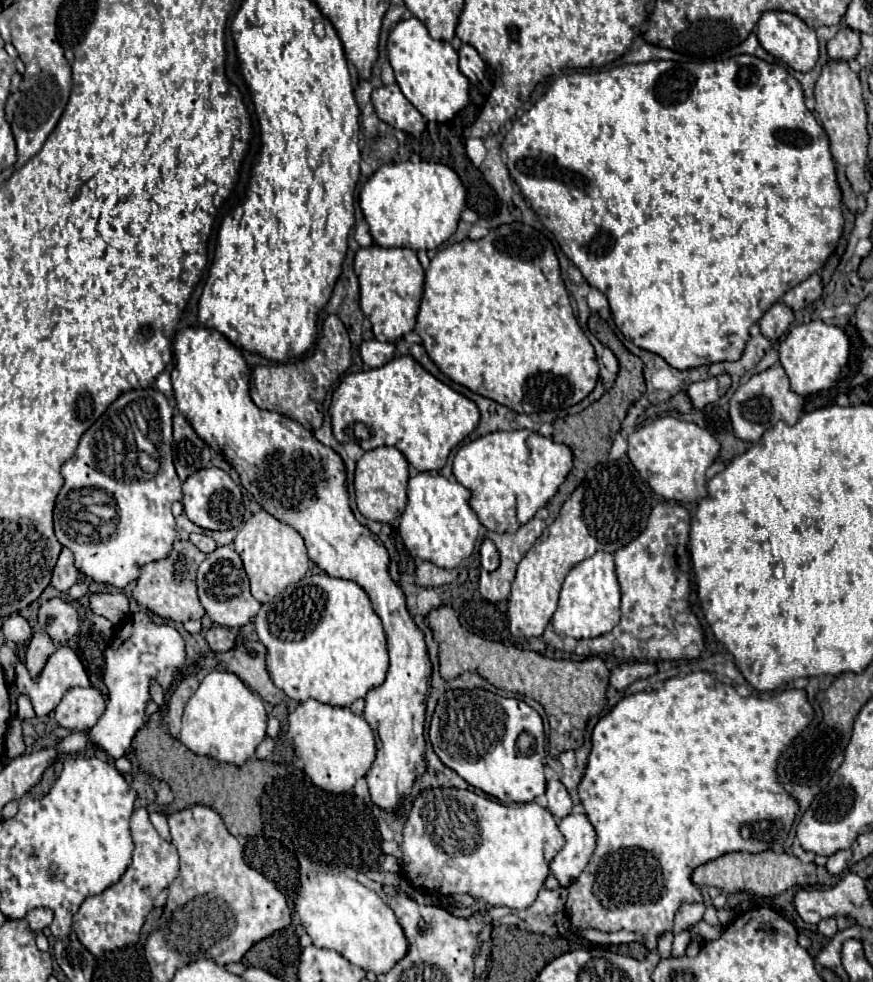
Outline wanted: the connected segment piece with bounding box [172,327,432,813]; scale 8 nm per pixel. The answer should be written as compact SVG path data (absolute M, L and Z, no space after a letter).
M186 327L186 329L182 329L182 333L176 335L174 353L176 353L176 365L174 365L174 369L172 369L172 387L174 387L176 407L178 407L178 411L188 419L188 423L192 425L192 429L196 431L196 435L200 435L200 437L202 437L214 451L218 451L218 453L224 453L224 451L232 449L232 451L236 453L236 461L234 461L234 457L228 457L226 461L238 471L244 489L254 497L254 501L256 501L266 513L270 513L270 515L276 517L278 521L282 521L282 523L294 527L294 529L302 535L302 539L306 541L308 557L310 557L320 569L324 569L324 571L326 571L328 575L332 575L332 577L350 579L350 581L358 583L358 585L368 593L368 597L370 597L370 601L372 601L372 605L374 605L374 611L378 613L378 617L380 617L382 623L384 623L384 631L386 631L386 637L388 637L390 669L388 669L386 681L384 681L382 685L378 685L378 687L374 687L374 689L368 691L368 695L366 695L366 707L364 707L364 719L368 721L368 725L376 727L376 733L378 733L378 739L380 739L376 761L374 761L374 765L370 767L370 771L368 771L368 775L366 775L368 791L370 791L372 803L378 805L382 811L390 813L390 809L396 809L398 803L400 803L400 793L398 793L398 791L410 791L412 785L414 785L414 781L416 781L420 775L424 775L424 771L426 771L426 739L424 739L424 723L426 723L426 693L428 693L428 681L430 681L430 677L432 677L432 665L430 665L430 659L428 659L428 649L426 649L424 633L416 627L412 615L410 615L408 609L406 609L406 595L404 595L404 591L400 589L400 585L396 585L396 583L392 581L392 577L390 577L390 573L388 573L390 555L388 555L384 543L378 539L378 535L374 535L368 527L364 527L360 521L356 521L356 517L354 517L354 513L352 513L352 509L350 509L350 499L348 499L348 489L346 489L346 467L344 467L344 461L340 459L340 455L338 455L334 449L322 445L322 443L312 435L312 431L304 429L300 423L296 423L296 421L292 421L292 419L288 419L288 417L284 417L284 415L280 415L280 413L276 413L276 411L264 411L264 409L258 409L258 407L254 405L254 401L250 399L250 383L248 383L248 379L250 379L250 377L248 377L250 369L248 369L248 365L246 365L242 353L240 353L240 349L236 349L236 347L234 347L228 339L224 339L218 331L210 331L210 329L206 329L206 327Z

